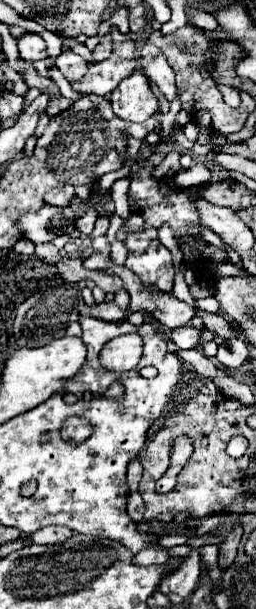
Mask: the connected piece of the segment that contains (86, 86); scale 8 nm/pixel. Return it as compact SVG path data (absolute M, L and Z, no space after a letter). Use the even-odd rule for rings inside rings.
M111 29L111 39L113 39L113 53L101 63L95 63L87 69L87 73L73 83L75 91L79 93L95 93L101 97L107 97L121 79L127 75L135 73L137 69L137 47L131 35L121 33L119 29Z

